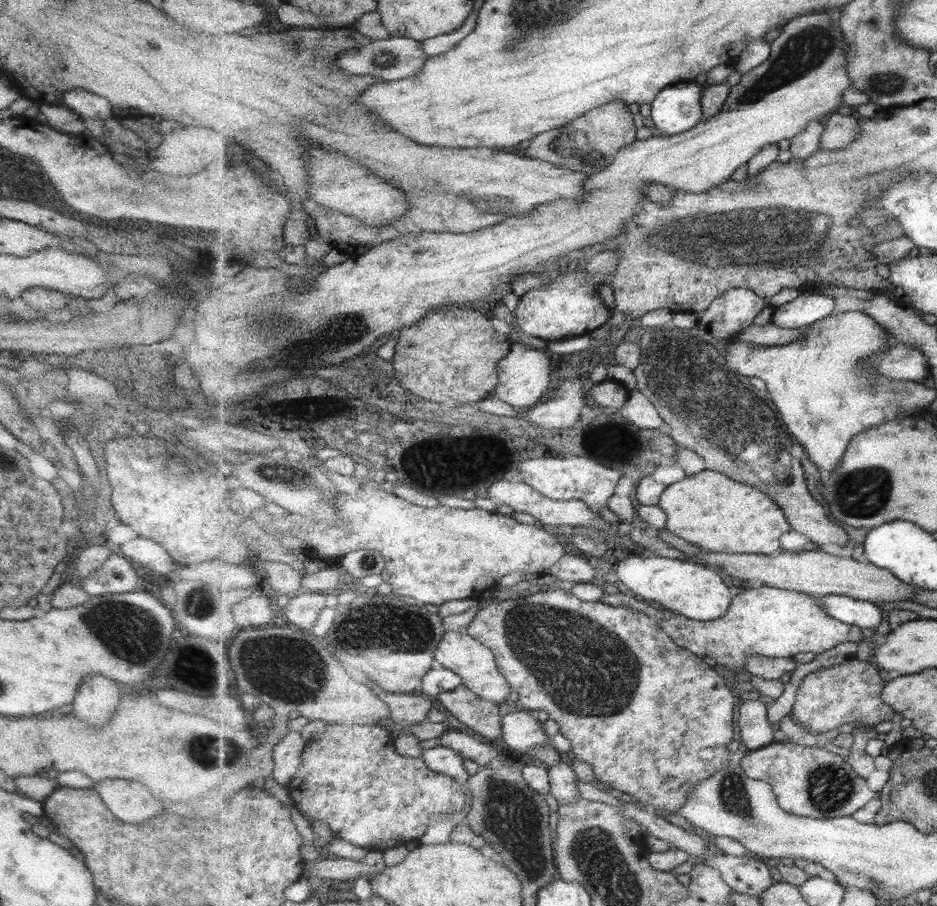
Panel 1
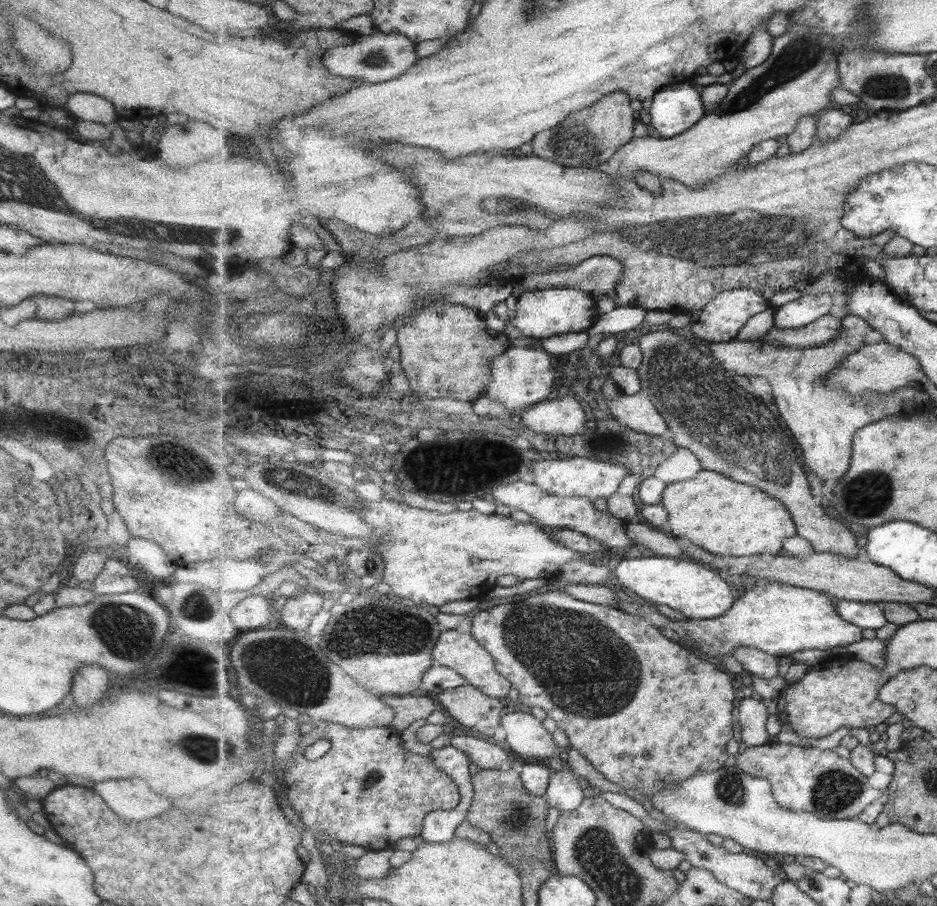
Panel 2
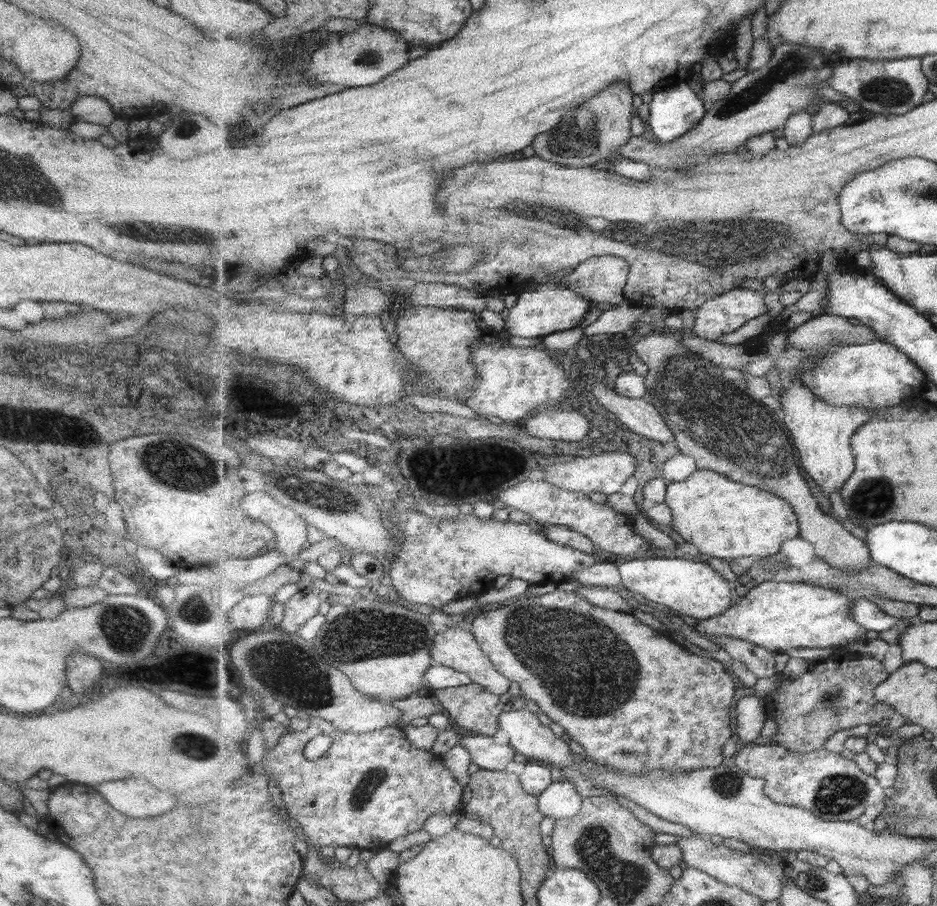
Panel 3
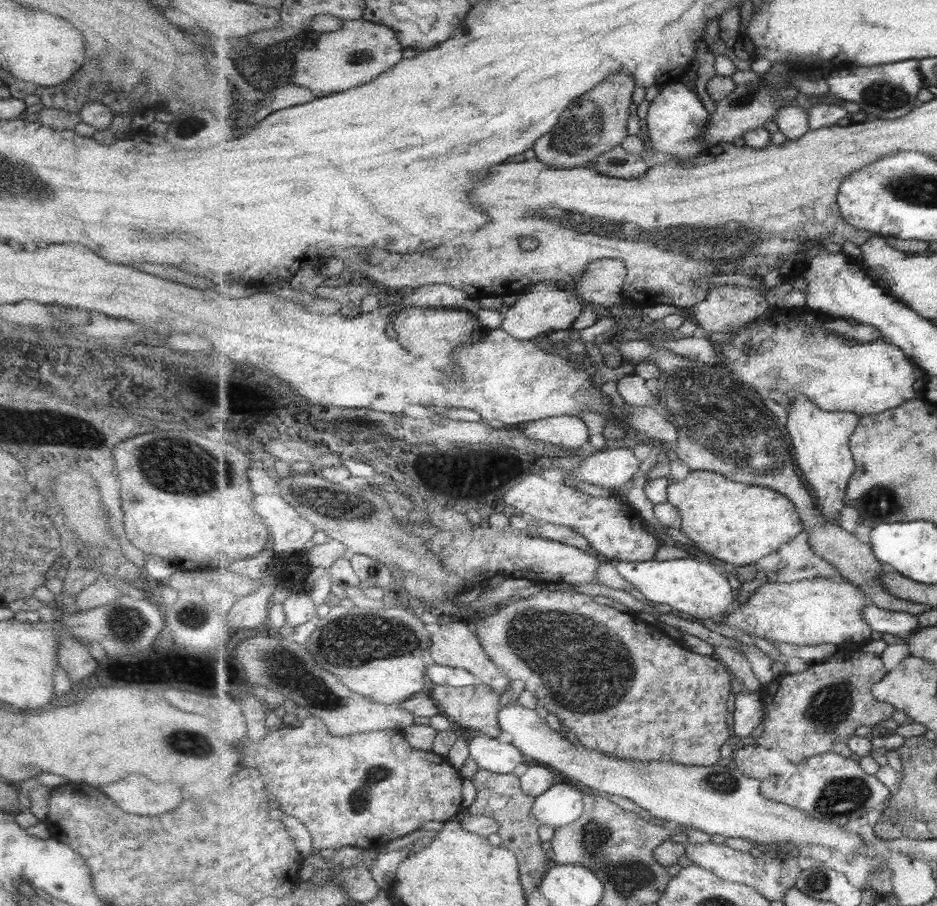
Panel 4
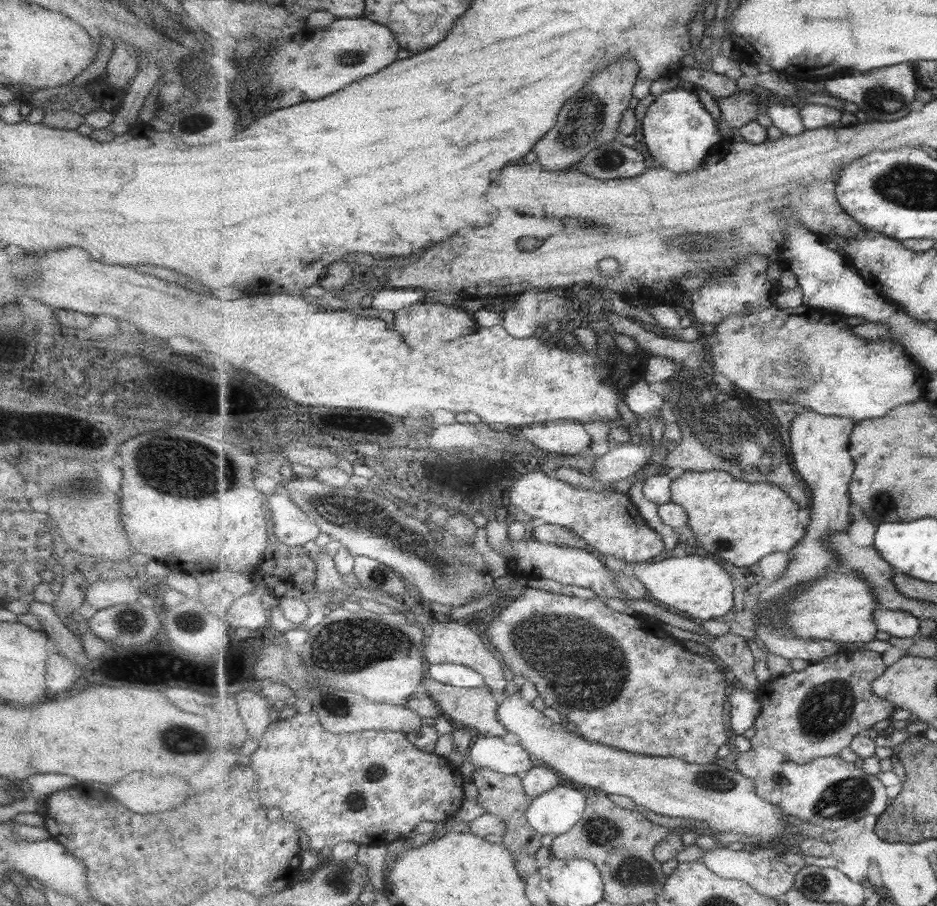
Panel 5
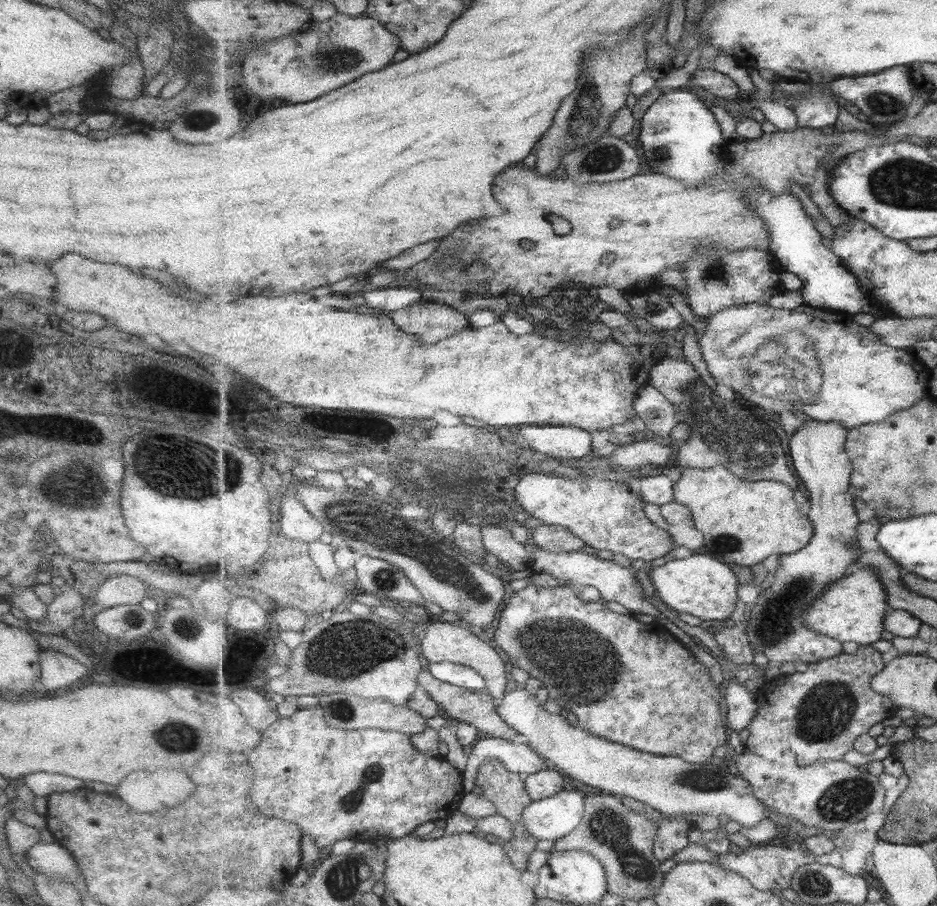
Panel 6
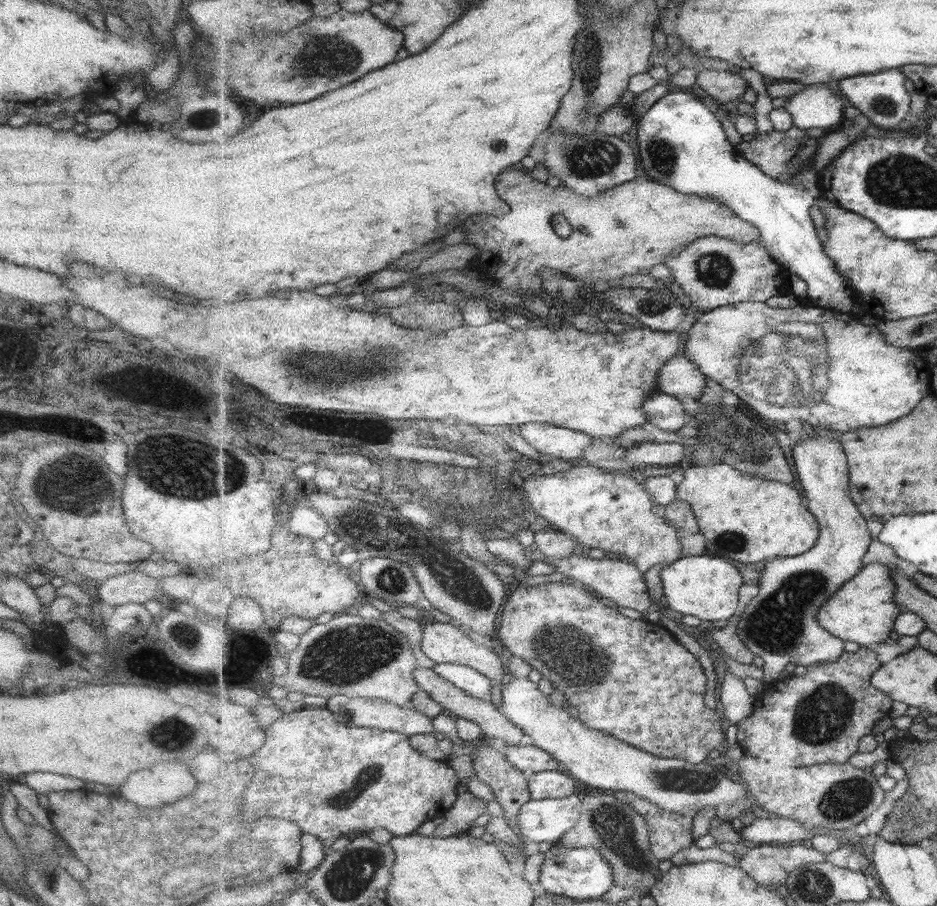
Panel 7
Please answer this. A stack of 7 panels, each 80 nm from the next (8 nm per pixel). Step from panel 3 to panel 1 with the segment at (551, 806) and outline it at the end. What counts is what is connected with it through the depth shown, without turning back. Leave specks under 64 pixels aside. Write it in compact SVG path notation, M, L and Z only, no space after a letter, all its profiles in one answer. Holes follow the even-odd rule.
M566 758L549 766L548 773L551 783L550 793L559 804L575 803L580 798L577 793L575 770L573 770L572 765Z

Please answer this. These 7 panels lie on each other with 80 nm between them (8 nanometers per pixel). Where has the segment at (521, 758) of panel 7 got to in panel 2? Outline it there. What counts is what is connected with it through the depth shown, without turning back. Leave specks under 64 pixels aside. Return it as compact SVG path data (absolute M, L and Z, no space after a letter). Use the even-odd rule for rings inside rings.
M452 736L450 744L463 750L470 758L470 762L481 769L499 769L513 758L514 753L506 748L501 748L497 743L491 744L483 739L473 736Z

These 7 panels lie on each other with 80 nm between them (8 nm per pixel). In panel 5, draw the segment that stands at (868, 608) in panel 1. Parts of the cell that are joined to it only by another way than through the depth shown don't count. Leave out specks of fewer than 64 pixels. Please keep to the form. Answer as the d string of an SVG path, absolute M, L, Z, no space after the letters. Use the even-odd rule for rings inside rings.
M881 606L873 611L873 620L878 630L897 638L915 638L920 635L921 619L910 612L892 611Z

